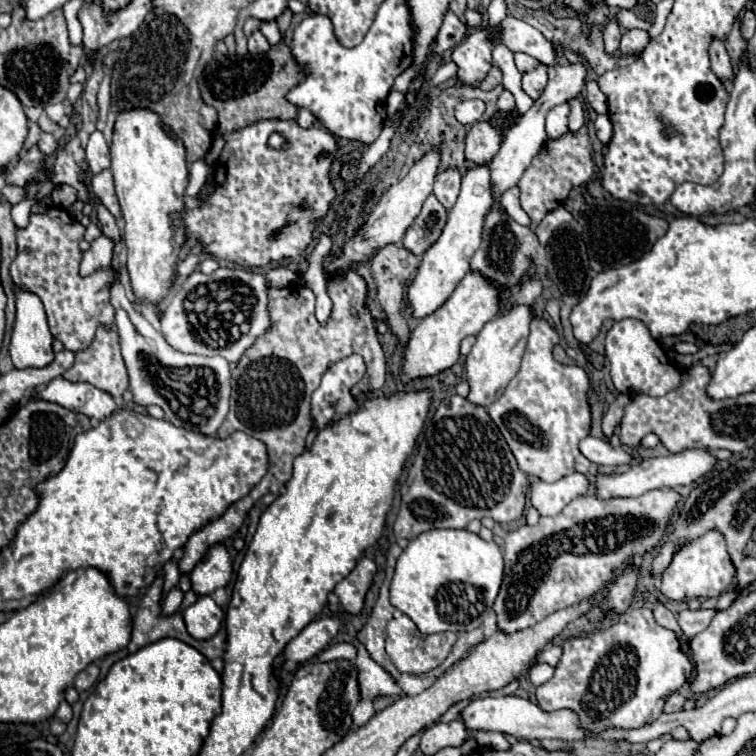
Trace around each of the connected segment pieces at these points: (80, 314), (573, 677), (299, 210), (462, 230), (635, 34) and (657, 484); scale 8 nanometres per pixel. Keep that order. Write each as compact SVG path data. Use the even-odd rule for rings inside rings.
M51 206L43 214L31 214L29 224L25 228L15 230L17 256L11 262L13 282L17 286L23 286L23 288L35 292L41 298L47 318L49 318L49 330L51 330L53 338L61 340L65 350L71 350L71 352L79 352L79 350L89 348L99 324L105 324L111 328L115 322L115 310L109 302L109 288L115 280L115 272L113 270L97 270L91 276L85 276L85 278L79 276L79 262L81 262L79 242L83 240L83 234L85 234L85 226L81 226L77 220L73 220L65 208Z
M627 610L619 616L617 624L595 634L563 642L563 656L555 666L553 678L537 688L537 704L545 712L555 712L563 708L573 710L575 714L579 714L583 730L591 730L591 736L609 728L641 728L659 718L667 696L687 682L691 670L693 666L689 658L681 652L677 636L671 630L659 626L653 620L651 610Z
M261 120L251 126L245 126L239 130L237 138L227 138L227 144L219 156L219 162L215 166L217 172L217 188L215 192L205 198L201 206L185 208L183 222L185 222L185 246L191 248L197 240L203 242L203 252L217 252L217 258L235 262L239 266L271 266L279 260L291 260L297 258L307 250L307 246L313 242L313 232L317 228L317 222L321 222L337 192L331 184L331 164L337 156L339 140L321 126L301 128L295 120ZM271 132L281 132L289 140L287 150L273 150L267 146L267 138Z
M475 164L475 166L467 168L467 172L461 180L461 194L459 194L455 206L449 210L447 224L445 224L441 236L437 238L437 242L423 254L417 276L407 292L409 302L413 306L413 314L417 318L425 318L425 316L433 314L453 294L453 290L463 280L463 276L471 270L469 260L481 244L483 222L493 206L495 206L495 196L493 196L493 182L491 182L489 166Z
M629 30L623 34L621 38L621 54L627 54L627 56L635 56L639 54L649 42L649 32L647 30Z
M691 448L683 450L679 454L669 454L665 458L645 458L637 464L633 464L625 474L605 474L595 480L595 492L599 498L615 498L615 496L641 496L655 488L675 488L675 486L687 486L693 484L699 476L705 476L709 470L713 470L717 464L717 458L711 456L703 448Z

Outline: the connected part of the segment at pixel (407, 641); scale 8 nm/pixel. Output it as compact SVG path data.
M405 614L395 616L393 620L389 620L387 624L387 644L385 650L391 658L391 662L395 664L395 668L399 672L407 672L407 674L425 674L433 668L437 668L449 654L449 650L453 648L457 636L453 632L439 632L439 634L431 634L425 636L417 630L417 626L413 624L411 618L407 618Z

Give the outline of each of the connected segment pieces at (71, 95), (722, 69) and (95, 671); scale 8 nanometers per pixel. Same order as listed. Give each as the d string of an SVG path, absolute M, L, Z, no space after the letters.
M81 83L71 84L67 93L67 99L64 102L65 112L67 115L71 115L73 112L73 105L80 97L83 90L83 85Z
M713 40L711 48L709 48L709 58L711 58L711 64L713 64L713 72L721 80L733 80L735 78L731 58L729 58L729 54L725 50L725 44L721 40Z
M91 664L91 666L87 666L87 670L81 670L81 672L77 674L77 678L75 678L75 688L77 688L79 692L91 690L91 688L95 686L97 678L99 678L99 668L97 668L97 664Z

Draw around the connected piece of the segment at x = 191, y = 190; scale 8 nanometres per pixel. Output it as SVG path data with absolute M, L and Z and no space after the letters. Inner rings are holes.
M197 160L189 166L189 186L187 186L187 196L197 196L199 190L205 186L207 178L211 174L211 166L205 160Z

